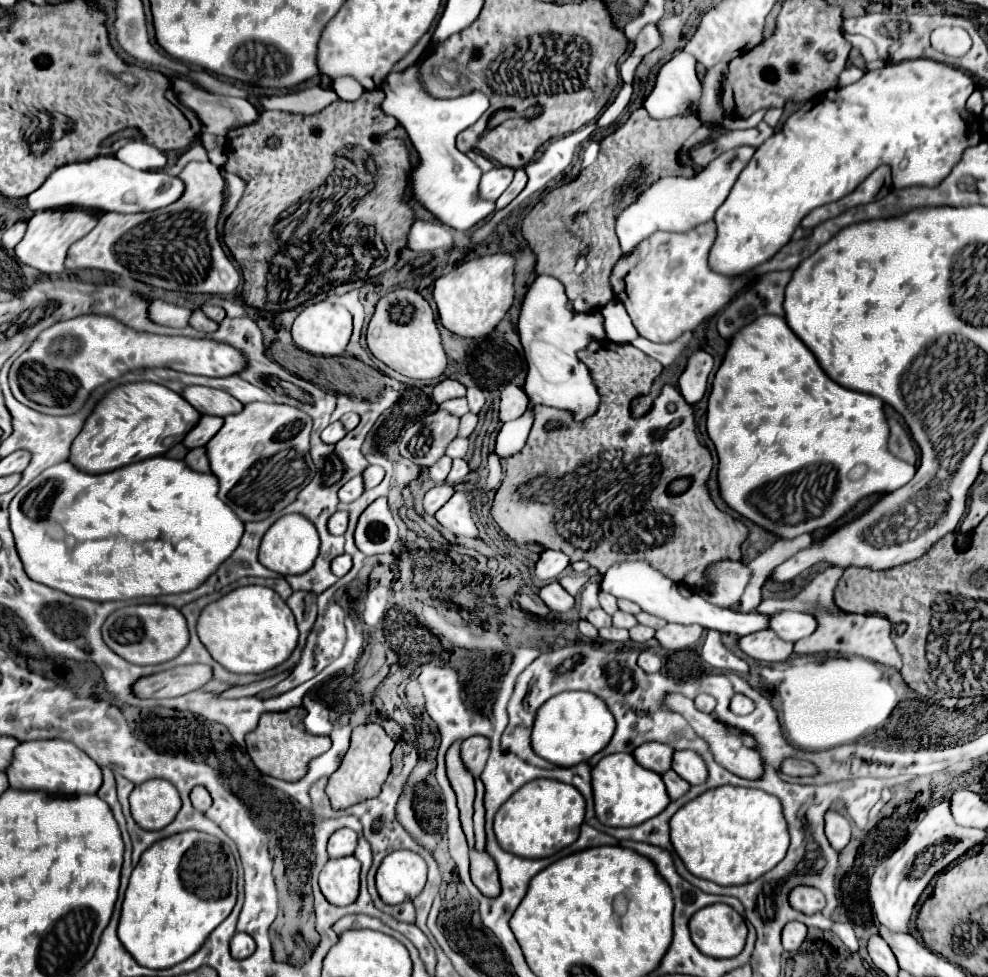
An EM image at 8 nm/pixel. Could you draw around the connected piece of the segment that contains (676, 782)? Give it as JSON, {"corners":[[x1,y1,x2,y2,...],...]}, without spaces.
{"corners":[[674,770,664,772,664,774,662,774,662,780,666,782,666,790,668,790,668,796,670,796,672,800,678,800,680,796,684,796,684,794,690,790,690,784,688,784,684,778,680,778]]}

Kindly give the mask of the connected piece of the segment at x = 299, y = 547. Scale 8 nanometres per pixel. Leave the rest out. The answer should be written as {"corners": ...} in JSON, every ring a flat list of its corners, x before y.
{"corners":[[286,514,280,520,276,520,270,526,270,530,264,534,258,560,262,566,266,566,268,570,280,576,298,576,310,570,310,566,318,556,318,546,320,546,320,538,318,532,314,530,314,524,300,514]]}

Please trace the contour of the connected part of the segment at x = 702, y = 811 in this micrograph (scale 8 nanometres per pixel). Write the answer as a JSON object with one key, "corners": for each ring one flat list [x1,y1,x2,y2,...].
{"corners":[[738,786,708,790,682,806,670,818,670,840,694,876,720,886,740,886,762,878,786,856,790,846,788,824,782,818,778,798,762,790]]}

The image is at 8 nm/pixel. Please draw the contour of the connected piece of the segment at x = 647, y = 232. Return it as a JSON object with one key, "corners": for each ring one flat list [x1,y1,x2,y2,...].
{"corners":[[740,146,720,154,714,162,710,162,702,172,692,178,664,178,662,182,652,184,644,194,638,196,634,204,630,204,616,222,616,234,620,238,622,252,628,252,632,246,638,246,646,236,652,236,658,230,668,232,686,232,702,222,714,218,716,210,728,198,734,182,738,180,740,172,746,168,750,158,754,156,756,148]]}

